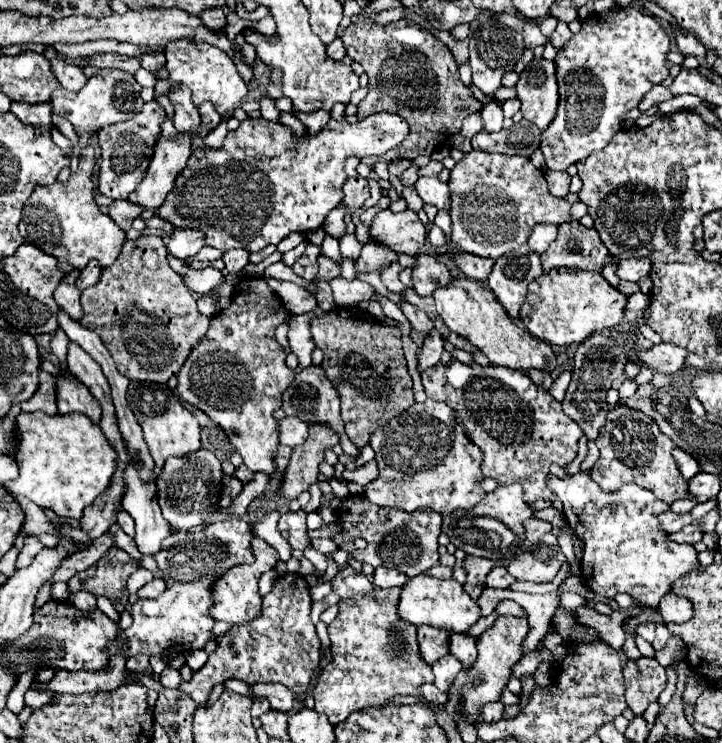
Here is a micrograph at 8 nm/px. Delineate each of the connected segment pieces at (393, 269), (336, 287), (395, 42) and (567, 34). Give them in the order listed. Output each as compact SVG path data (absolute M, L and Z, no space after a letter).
M395 262L395 264L391 264L389 268L385 268L385 270L381 272L381 282L383 282L391 292L403 292L403 290L405 290L405 286L403 286L401 280L399 280L401 270L403 270L403 266L401 266L399 262Z
M333 278L331 282L333 298L337 306L355 306L357 302L369 300L375 294L375 288L363 280L343 280L343 278Z
M399 20L399 22L389 22L385 26L377 24L377 22L357 22L351 24L345 34L341 36L345 48L347 48L347 56L353 58L355 62L359 62L365 68L365 74L369 76L369 92L363 98L363 102L359 104L359 112L357 118L367 118L379 110L385 112L393 112L399 114L401 118L405 118L409 122L409 136L407 140L401 144L403 152L393 152L387 154L387 160L415 160L417 156L431 156L431 152L449 136L457 134L461 130L461 122L465 116L469 116L471 112L479 112L481 110L481 102L471 94L471 90L461 82L459 78L459 70L457 70L457 62L453 58L453 54L449 52L447 46L443 46L427 28L417 26L415 22L409 20Z
M559 22L559 26L557 26L557 30L551 34L551 44L557 48L557 50L561 50L563 48L563 44L565 42L569 42L571 40L571 30L569 30L569 26L565 24L565 22Z

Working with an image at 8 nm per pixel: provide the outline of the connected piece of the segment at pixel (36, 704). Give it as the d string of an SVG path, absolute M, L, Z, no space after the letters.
M29 688L25 692L25 706L29 706L29 708L43 708L45 704L53 704L53 700L55 700L55 692L51 692L51 690Z

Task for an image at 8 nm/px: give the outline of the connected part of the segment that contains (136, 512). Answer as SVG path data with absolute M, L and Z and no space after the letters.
M131 458L129 468L125 470L125 496L123 508L135 520L135 544L141 554L155 556L161 550L163 538L169 536L169 522L163 518L159 504L153 500L155 488L153 484L143 484L137 476L137 462Z

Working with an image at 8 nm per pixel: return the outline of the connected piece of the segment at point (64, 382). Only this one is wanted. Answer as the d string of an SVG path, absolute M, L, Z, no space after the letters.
M75 378L57 380L57 406L59 406L59 414L79 412L93 418L93 424L99 424L99 418L101 418L99 402Z

